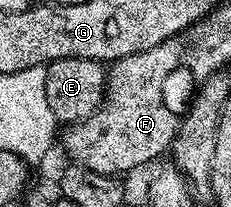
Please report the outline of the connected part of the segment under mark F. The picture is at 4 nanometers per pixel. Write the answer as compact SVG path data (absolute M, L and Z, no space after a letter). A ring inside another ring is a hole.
M176 37L169 41L161 41L161 45L153 45L153 49L145 49L145 53L133 53L124 59L116 59L106 72L106 94L102 103L91 116L70 124L67 131L62 132L61 147L72 164L93 169L93 173L122 176L122 171L131 171L134 167L143 167L154 161L158 155L166 156L175 134L179 128L180 116L174 115L163 100L163 86L167 83L167 75L171 75L183 63L183 54L187 51L186 38Z

